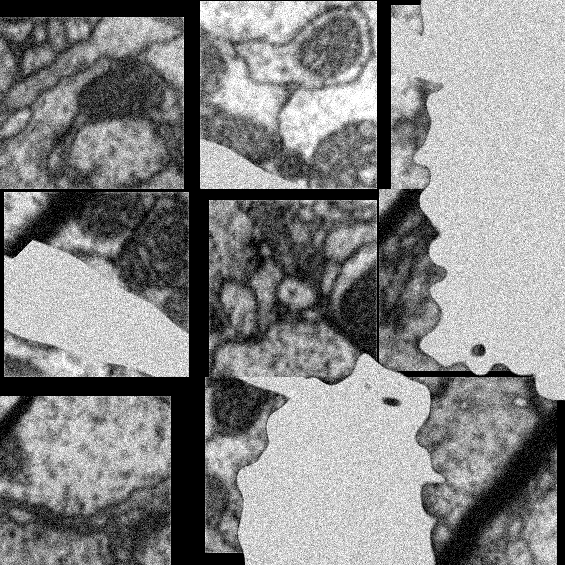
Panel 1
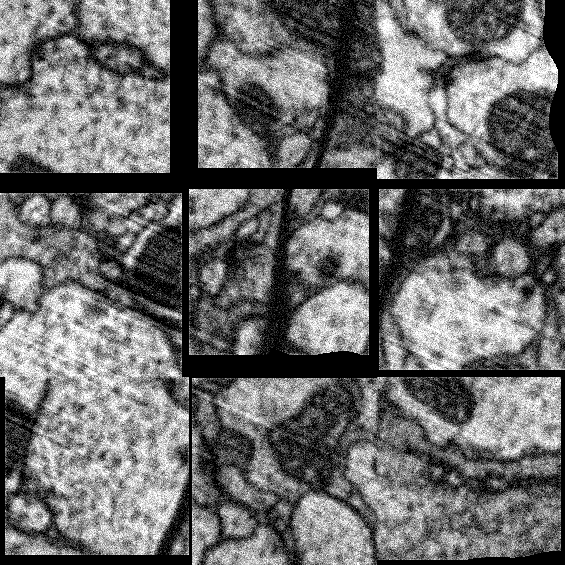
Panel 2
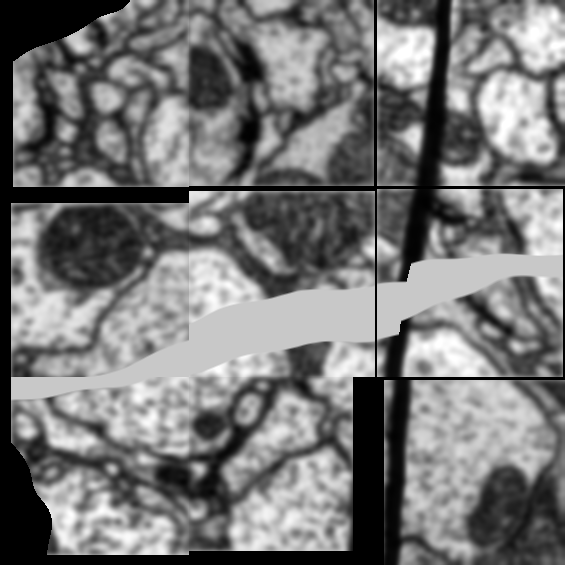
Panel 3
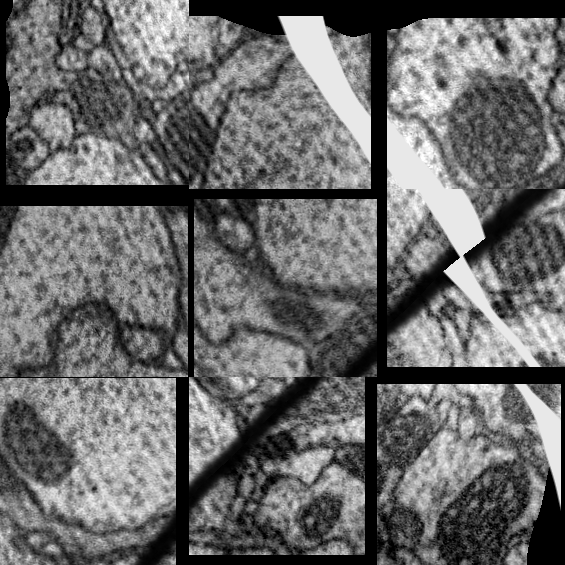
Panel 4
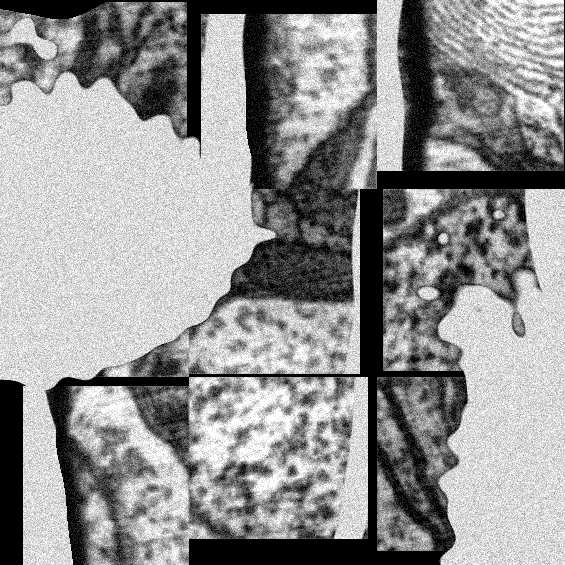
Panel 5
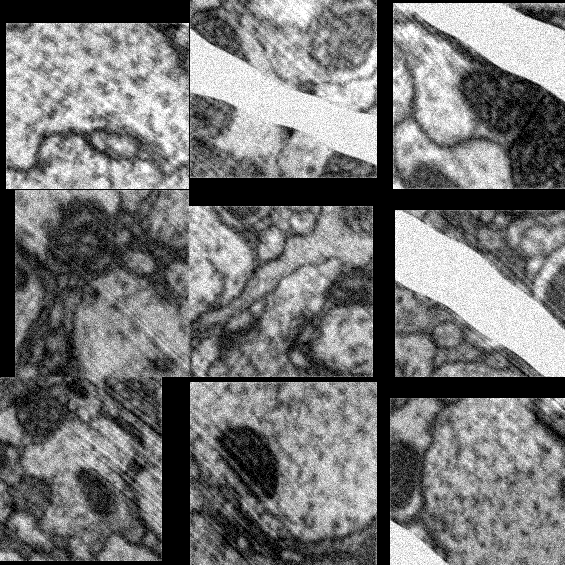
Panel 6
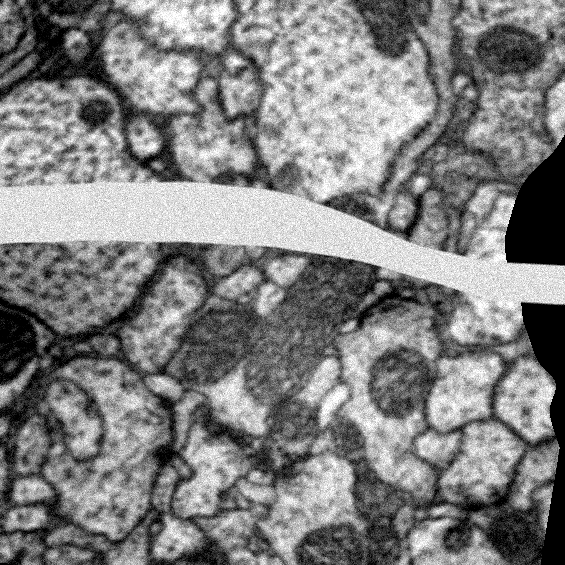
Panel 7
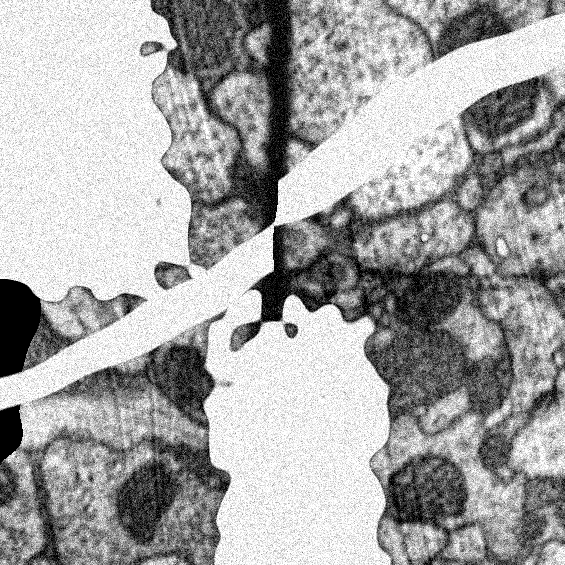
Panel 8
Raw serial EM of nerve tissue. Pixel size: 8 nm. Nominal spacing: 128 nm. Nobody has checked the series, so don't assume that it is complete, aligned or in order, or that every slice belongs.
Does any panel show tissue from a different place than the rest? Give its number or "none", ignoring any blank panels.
5

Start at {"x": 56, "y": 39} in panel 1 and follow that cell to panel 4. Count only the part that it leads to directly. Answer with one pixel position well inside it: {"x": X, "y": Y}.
{"x": 271, "y": 387}

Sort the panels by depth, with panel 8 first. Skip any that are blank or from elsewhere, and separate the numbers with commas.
8, 7, 3, 4, 2, 6, 1

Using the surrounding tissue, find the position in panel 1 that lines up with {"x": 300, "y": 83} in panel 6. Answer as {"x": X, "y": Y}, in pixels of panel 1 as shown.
{"x": 278, "y": 83}

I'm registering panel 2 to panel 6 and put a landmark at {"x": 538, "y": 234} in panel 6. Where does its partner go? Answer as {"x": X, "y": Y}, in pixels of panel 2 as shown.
{"x": 119, "y": 215}

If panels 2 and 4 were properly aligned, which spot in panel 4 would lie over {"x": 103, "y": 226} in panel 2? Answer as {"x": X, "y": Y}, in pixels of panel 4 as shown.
{"x": 134, "y": 85}

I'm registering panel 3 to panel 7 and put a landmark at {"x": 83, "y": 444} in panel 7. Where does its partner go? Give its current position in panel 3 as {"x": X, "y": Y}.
{"x": 179, "y": 123}

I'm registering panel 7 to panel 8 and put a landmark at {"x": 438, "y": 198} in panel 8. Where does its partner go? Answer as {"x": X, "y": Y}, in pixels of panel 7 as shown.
{"x": 112, "y": 318}

